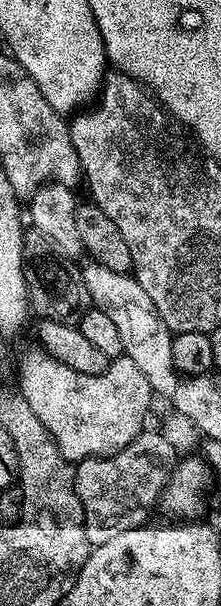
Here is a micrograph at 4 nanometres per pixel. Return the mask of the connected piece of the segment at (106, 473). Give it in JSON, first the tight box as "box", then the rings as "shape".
{"box":[74,430,179,547],"shape":[[[144,430],[136,436],[125,448],[118,450],[115,454],[104,458],[87,458],[85,461],[76,463],[74,476],[74,490],[78,499],[81,500],[83,523],[85,524],[86,539],[92,547],[105,544],[113,540],[123,532],[131,531],[135,527],[144,525],[151,510],[160,503],[163,490],[175,470],[179,461],[179,455],[172,442],[165,436]]]}

